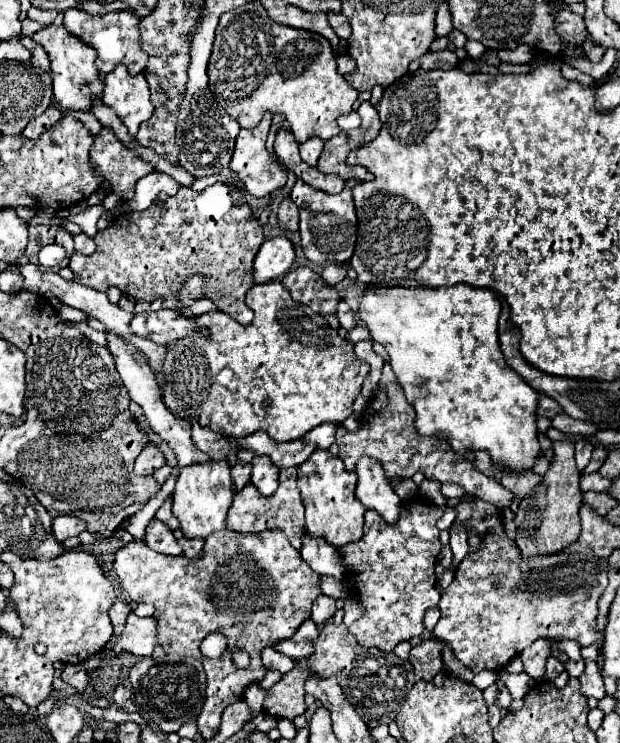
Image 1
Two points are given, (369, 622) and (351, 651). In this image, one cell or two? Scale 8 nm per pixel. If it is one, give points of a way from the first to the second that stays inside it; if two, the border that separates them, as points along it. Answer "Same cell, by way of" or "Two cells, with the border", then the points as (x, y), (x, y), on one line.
Two cells, with the border (348, 628), (348, 631), (350, 631), (350, 633), (354, 635), (356, 641), (362, 647), (376, 648), (380, 651), (384, 651), (384, 653), (394, 652)

